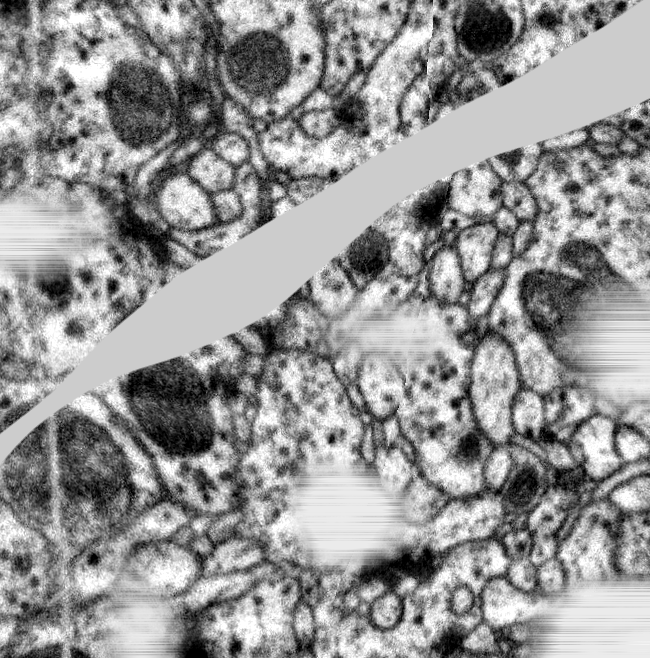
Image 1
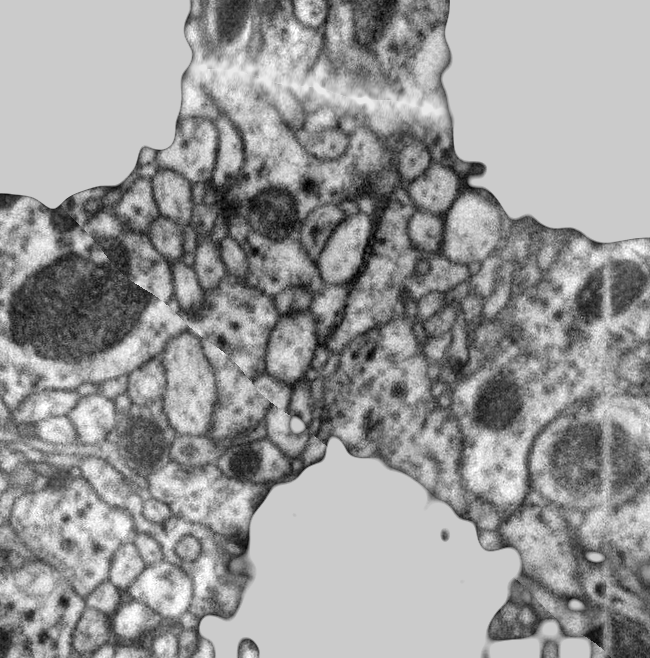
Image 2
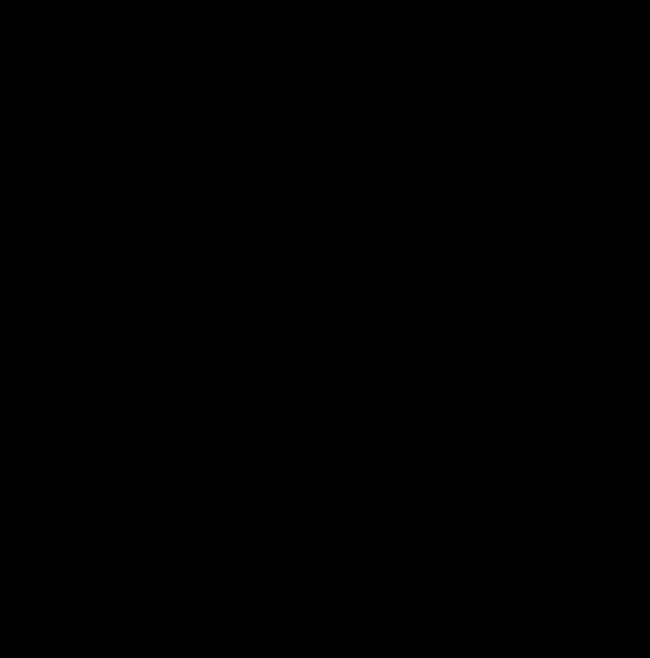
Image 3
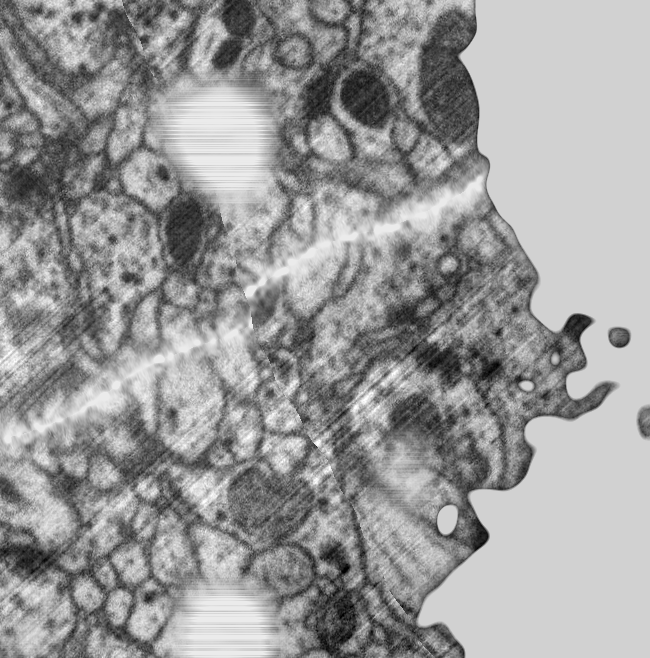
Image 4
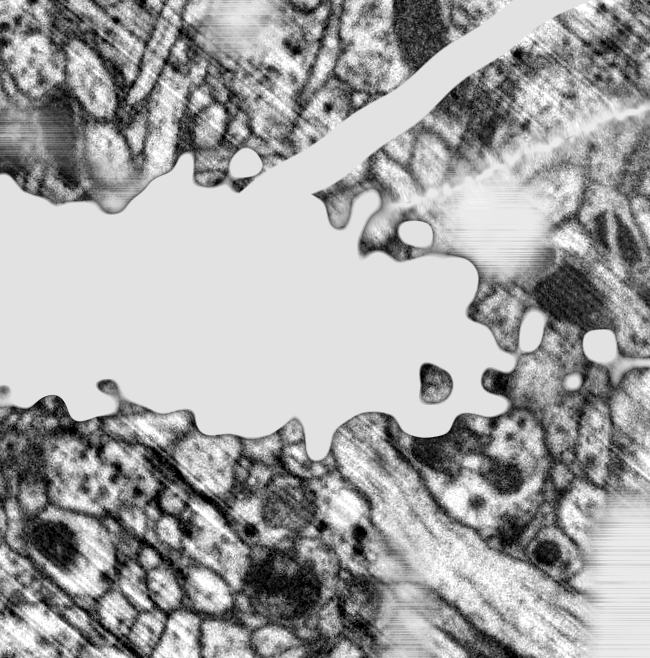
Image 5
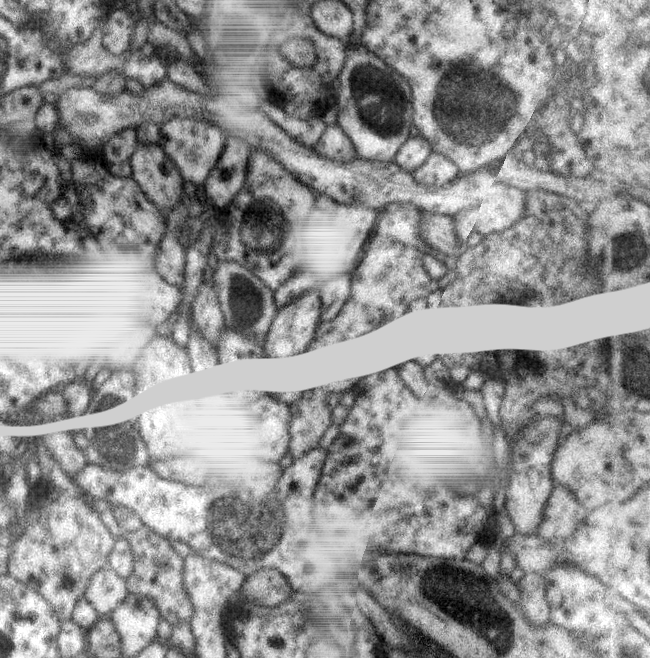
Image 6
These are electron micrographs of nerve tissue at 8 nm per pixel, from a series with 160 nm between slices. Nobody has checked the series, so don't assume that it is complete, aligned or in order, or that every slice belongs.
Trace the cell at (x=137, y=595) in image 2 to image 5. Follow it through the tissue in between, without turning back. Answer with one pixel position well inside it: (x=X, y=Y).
(x=179, y=647)

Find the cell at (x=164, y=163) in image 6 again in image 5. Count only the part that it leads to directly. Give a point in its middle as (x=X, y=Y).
(x=107, y=158)

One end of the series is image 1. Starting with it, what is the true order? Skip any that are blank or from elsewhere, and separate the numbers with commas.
1, 2, 6, 4, 5

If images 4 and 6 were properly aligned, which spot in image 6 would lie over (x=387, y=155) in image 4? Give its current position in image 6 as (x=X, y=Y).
(x=397, y=160)

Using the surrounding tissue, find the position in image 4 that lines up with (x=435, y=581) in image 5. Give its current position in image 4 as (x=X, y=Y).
(x=399, y=570)

